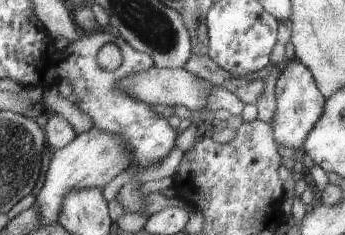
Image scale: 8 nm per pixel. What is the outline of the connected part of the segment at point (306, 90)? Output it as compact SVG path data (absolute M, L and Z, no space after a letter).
M296 58L289 60L288 66L283 68L277 82L278 106L271 122L277 143L295 151L304 150L309 134L325 113L327 100L321 93L311 70Z

